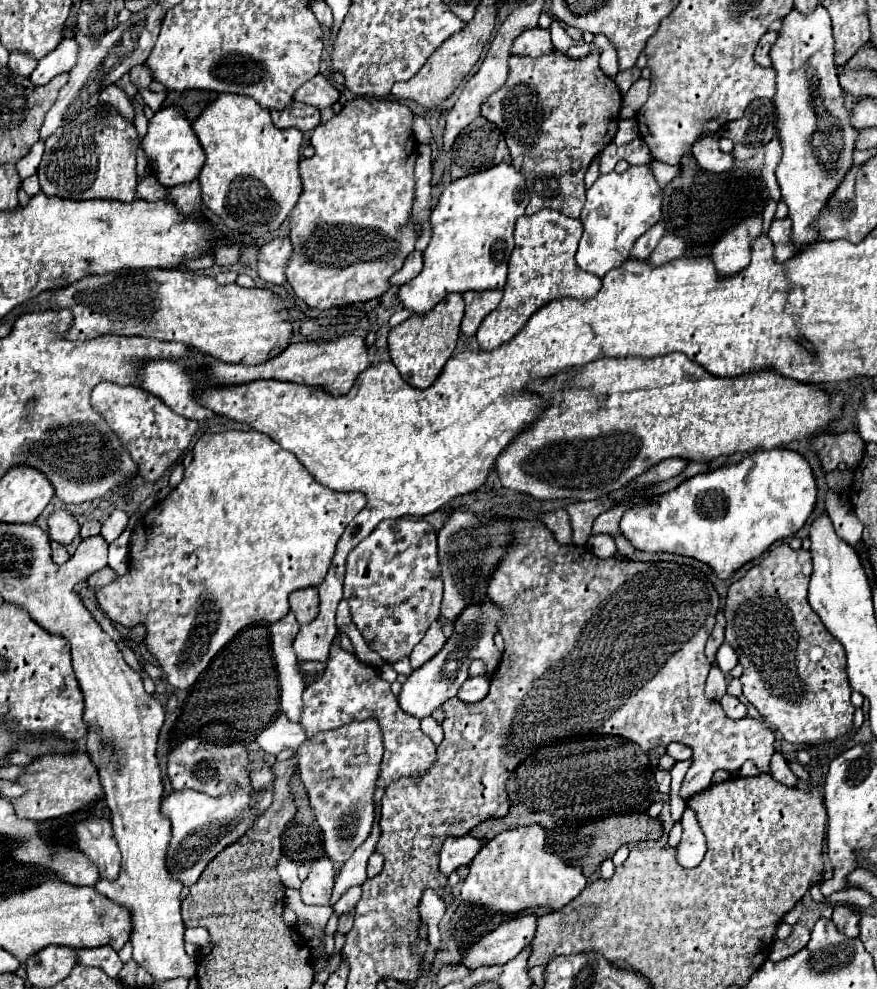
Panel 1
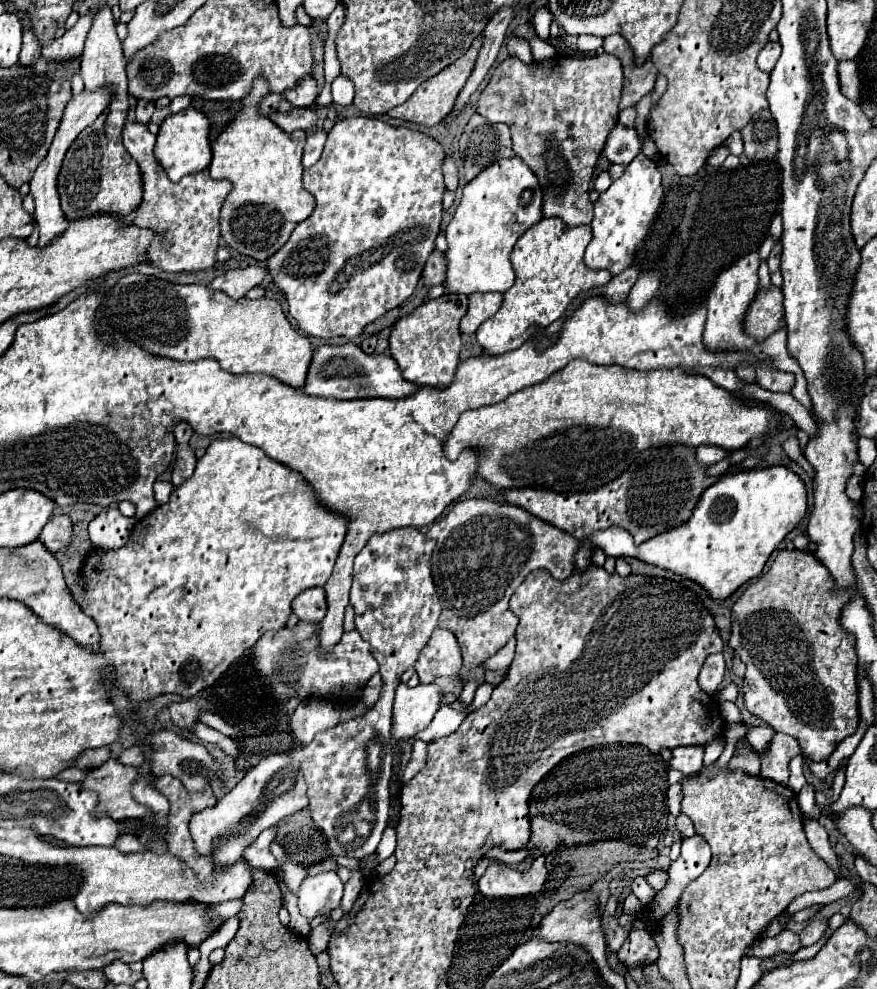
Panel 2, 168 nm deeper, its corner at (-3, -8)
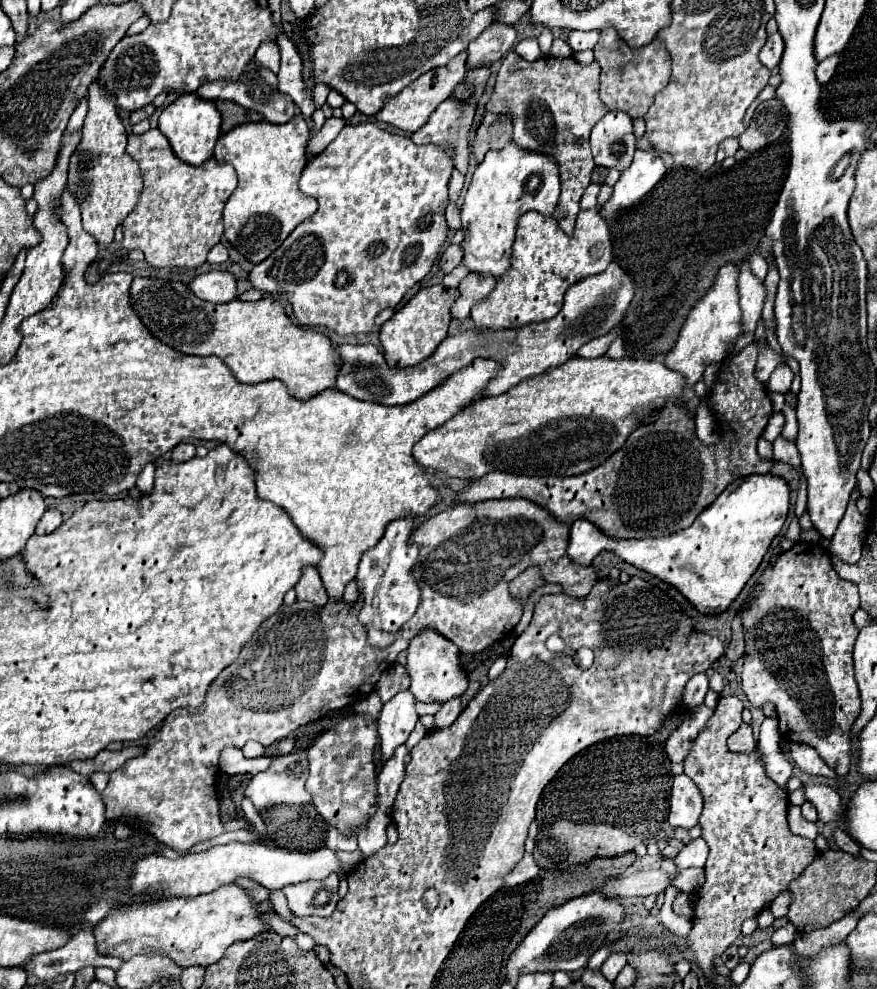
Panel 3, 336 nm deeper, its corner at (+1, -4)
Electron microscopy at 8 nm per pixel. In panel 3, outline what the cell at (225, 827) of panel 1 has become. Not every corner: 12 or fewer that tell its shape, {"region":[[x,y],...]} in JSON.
{"region":[[304,752],[274,756],[244,788],[258,814],[306,804]]}

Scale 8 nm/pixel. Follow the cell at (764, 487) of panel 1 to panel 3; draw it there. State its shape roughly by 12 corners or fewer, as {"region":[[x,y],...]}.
{"region":[[734,480],[672,536],[588,520],[568,556],[602,552],[676,586],[702,614],[740,594],[782,530],[790,484]]}

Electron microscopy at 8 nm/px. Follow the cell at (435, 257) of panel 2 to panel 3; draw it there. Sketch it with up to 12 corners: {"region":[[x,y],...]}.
{"region":[[448,246],[438,266],[442,272],[452,272],[460,260],[460,246]]}

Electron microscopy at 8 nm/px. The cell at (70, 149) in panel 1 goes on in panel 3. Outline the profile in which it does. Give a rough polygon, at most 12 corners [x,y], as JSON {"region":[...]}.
{"region":[[88,86],[66,188],[104,246],[140,200],[116,98]]}

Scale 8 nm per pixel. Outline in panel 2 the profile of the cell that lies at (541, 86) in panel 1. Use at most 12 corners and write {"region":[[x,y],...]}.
{"region":[[510,56],[478,114],[510,124],[544,218],[590,224],[620,60]]}

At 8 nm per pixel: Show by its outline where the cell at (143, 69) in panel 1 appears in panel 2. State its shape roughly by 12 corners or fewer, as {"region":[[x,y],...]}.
{"region":[[138,100],[136,120],[148,124],[154,104]]}

